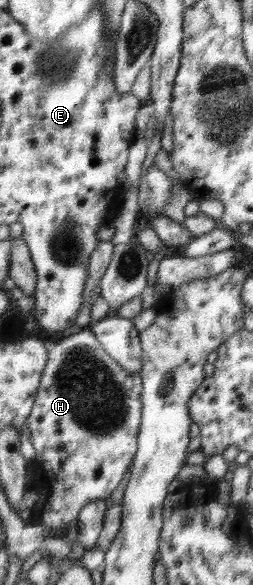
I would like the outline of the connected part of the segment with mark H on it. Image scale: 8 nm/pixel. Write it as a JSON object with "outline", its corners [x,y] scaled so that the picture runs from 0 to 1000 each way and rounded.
{"outline":[[[356,561],[316,564],[237,583],[194,586],[186,615],[138,689],[107,713],[111,747],[134,764],[142,779],[126,786],[150,798],[158,822],[158,860],[142,880],[158,880],[158,897],[213,913],[233,899],[261,901],[304,887],[332,863],[387,853],[427,855],[443,839],[482,817],[542,773],[542,747],[557,725],[561,650],[553,638],[506,639],[419,598],[383,586],[379,574]]]}

